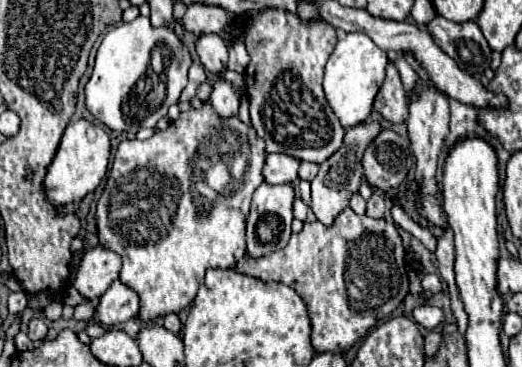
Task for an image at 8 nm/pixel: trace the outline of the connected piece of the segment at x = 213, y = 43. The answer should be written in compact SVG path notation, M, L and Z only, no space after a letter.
M204 34L202 38L198 38L196 40L196 52L198 52L200 62L204 64L204 68L210 74L218 76L220 72L226 70L228 46L218 34Z

